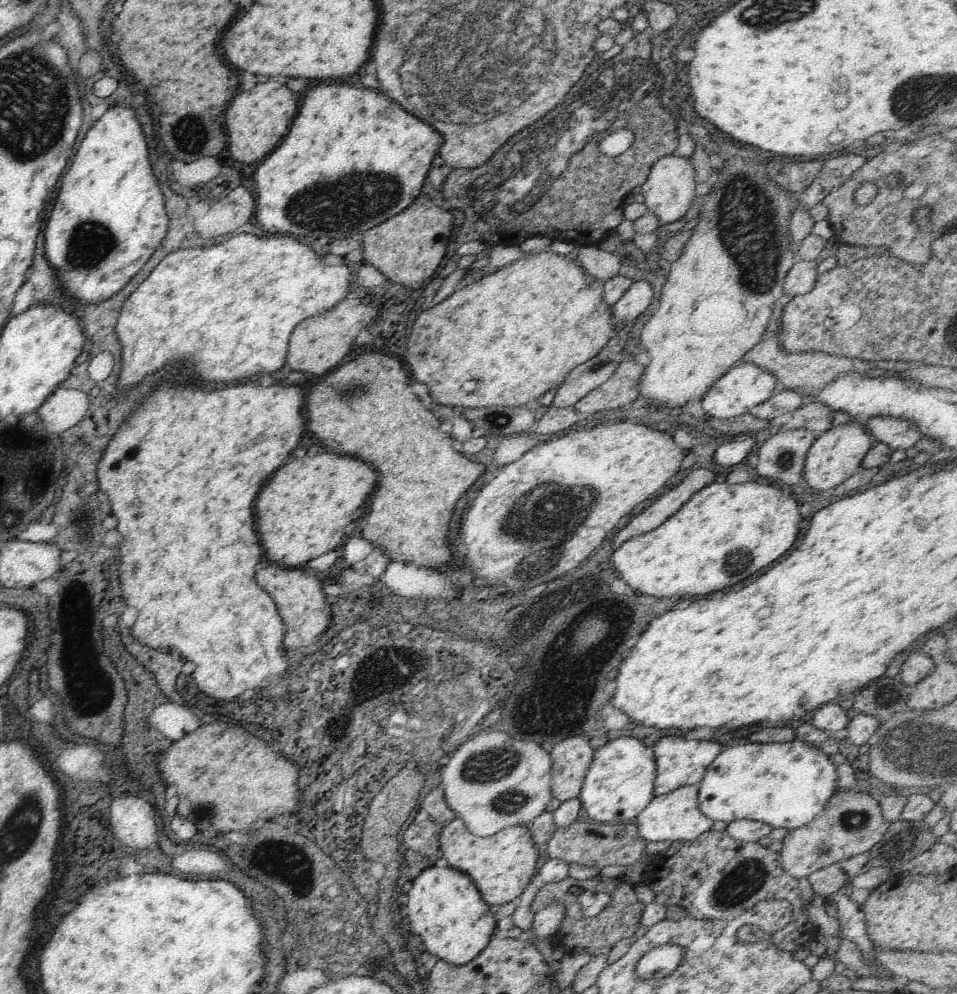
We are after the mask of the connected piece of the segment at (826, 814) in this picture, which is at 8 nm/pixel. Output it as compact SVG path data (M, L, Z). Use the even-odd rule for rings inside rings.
M862 785L859 791L836 790L828 806L812 822L788 830L779 852L781 866L794 878L806 878L824 867L870 851L884 838L890 825L891 822L882 814L879 798L865 791Z

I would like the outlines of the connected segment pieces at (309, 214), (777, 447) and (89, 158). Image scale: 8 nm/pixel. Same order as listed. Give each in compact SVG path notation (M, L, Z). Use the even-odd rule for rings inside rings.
M318 84L314 88L308 88L304 98L300 100L298 114L294 116L294 122L292 122L288 134L284 136L282 144L270 156L266 156L266 160L252 167L248 173L250 174L250 180L252 180L248 184L256 194L256 214L253 222L259 225L262 230L269 232L270 235L287 234L300 240L302 238L312 238L312 236L314 238L346 238L346 236L352 236L352 234L368 232L372 228L380 226L382 222L386 222L388 218L394 218L394 216L402 214L410 204L416 202L416 198L422 194L426 172L432 168L434 157L439 152L443 142L442 134L432 130L428 124L420 122L412 114L404 112L398 104L390 102L386 96L378 94L376 90L342 84L342 86L336 88L336 96L334 96L334 84Z
M782 429L762 444L751 472L790 488L804 482L806 454L816 439L810 430Z
M114 106L84 136L70 168L62 176L62 186L44 230L44 256L56 272L60 294L82 306L104 302L130 282L168 232L164 196L148 164L148 146L140 124L128 106Z

